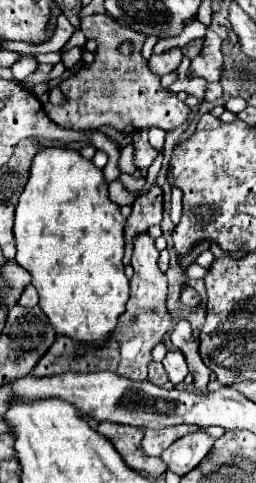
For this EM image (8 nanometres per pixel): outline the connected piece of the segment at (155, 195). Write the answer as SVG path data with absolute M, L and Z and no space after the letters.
M154 185L146 195L136 199L136 203L132 205L132 213L126 219L126 227L124 227L126 245L134 243L132 229L148 229L150 225L160 221L162 221L162 189Z

